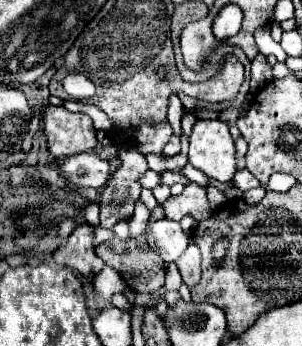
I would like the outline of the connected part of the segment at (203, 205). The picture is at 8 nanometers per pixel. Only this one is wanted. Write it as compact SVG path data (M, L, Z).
M189 181L185 185L181 195L169 197L163 203L163 207L165 207L167 219L175 219L175 221L181 221L185 215L191 215L195 221L201 221L201 219L207 219L211 213L205 187L201 187L193 181Z

